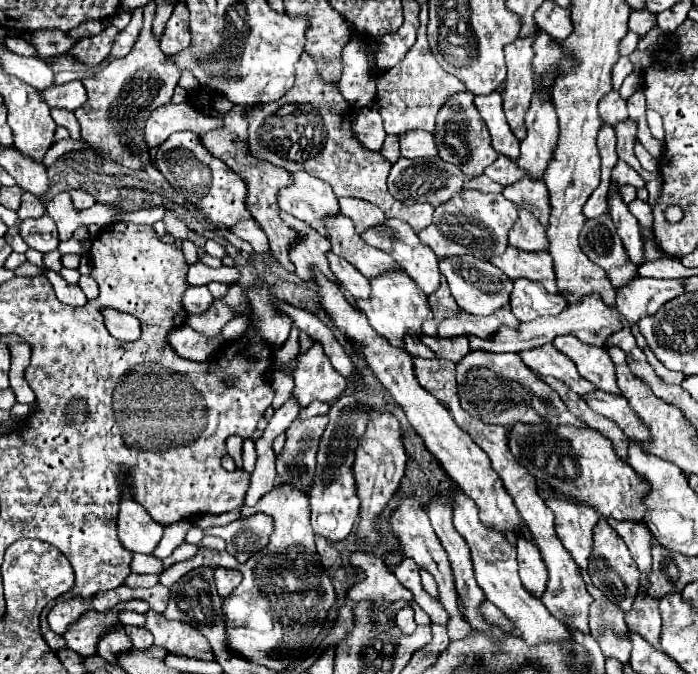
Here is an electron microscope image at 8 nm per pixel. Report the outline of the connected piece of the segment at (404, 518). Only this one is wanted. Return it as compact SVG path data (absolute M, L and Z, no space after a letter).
M404 497L404 499L398 503L398 507L394 509L394 515L388 517L388 529L390 529L390 533L396 537L398 545L400 545L402 551L404 551L404 555L406 555L406 557L412 557L412 559L418 563L418 567L424 567L424 569L428 569L428 571L434 575L434 579L436 579L436 583L438 583L438 593L440 593L438 599L440 599L440 603L444 605L444 609L448 611L448 615L450 615L450 621L448 621L450 641L458 641L458 639L466 637L472 627L470 627L470 623L466 623L466 619L464 619L464 617L460 615L460 611L458 611L456 591L454 591L454 581L452 581L452 569L450 569L448 555L446 555L446 551L442 549L442 545L440 545L440 541L438 541L438 537L436 537L436 533L434 533L434 529L432 529L432 525L430 525L430 519L428 519L426 511L422 509L422 505L420 505L414 497Z

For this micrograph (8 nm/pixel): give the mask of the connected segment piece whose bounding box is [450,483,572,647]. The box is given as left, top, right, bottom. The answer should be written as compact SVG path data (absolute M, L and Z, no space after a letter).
M450 483L452 501L454 501L454 527L456 531L466 539L470 553L472 553L472 565L474 565L474 577L478 585L482 587L486 599L500 607L504 615L516 625L516 633L530 645L538 645L544 641L572 641L562 621L554 619L540 599L532 597L520 583L518 577L518 563L516 563L516 547L508 543L508 539L502 539L498 531L490 531L490 527L482 527L482 521L478 519L478 507L474 507L472 499L466 499L454 483Z

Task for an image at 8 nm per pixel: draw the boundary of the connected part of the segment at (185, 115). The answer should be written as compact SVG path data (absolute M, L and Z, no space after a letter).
M166 103L152 111L142 133L144 133L148 147L158 147L162 141L166 141L176 131L188 129L188 131L194 131L196 135L202 135L216 127L222 127L220 119L202 115L190 103L180 103L180 105Z

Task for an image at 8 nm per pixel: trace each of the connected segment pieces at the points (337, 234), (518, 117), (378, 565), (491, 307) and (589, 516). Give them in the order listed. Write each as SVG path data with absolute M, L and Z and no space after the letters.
M342 213L326 217L326 239L332 245L332 253L336 253L338 257L344 257L364 277L376 277L390 267L394 269L398 267L398 263L390 255L370 247L356 233L354 223L346 219Z
M536 33L526 39L518 37L514 43L508 43L504 47L506 65L508 65L508 79L506 79L506 87L502 93L504 113L506 113L512 133L520 141L526 137L524 113L528 111L530 97L534 91L534 71L532 71L534 39L536 39Z
M356 551L350 555L350 563L358 565L366 571L366 579L352 587L348 597L359 603L361 601L372 601L380 609L390 606L398 600L414 600L412 593L396 579L393 573L388 573L384 567L384 561L368 551Z
M462 255L462 257L446 257L440 259L440 271L446 277L452 297L456 299L458 307L472 315L490 315L496 309L504 307L508 303L512 281L506 273L502 273L498 267L494 267L488 261L476 259L474 255Z
M548 497L546 503L556 515L556 533L560 541L570 551L578 567L586 569L592 553L592 527L600 519L598 513L590 507L582 507L558 497Z

